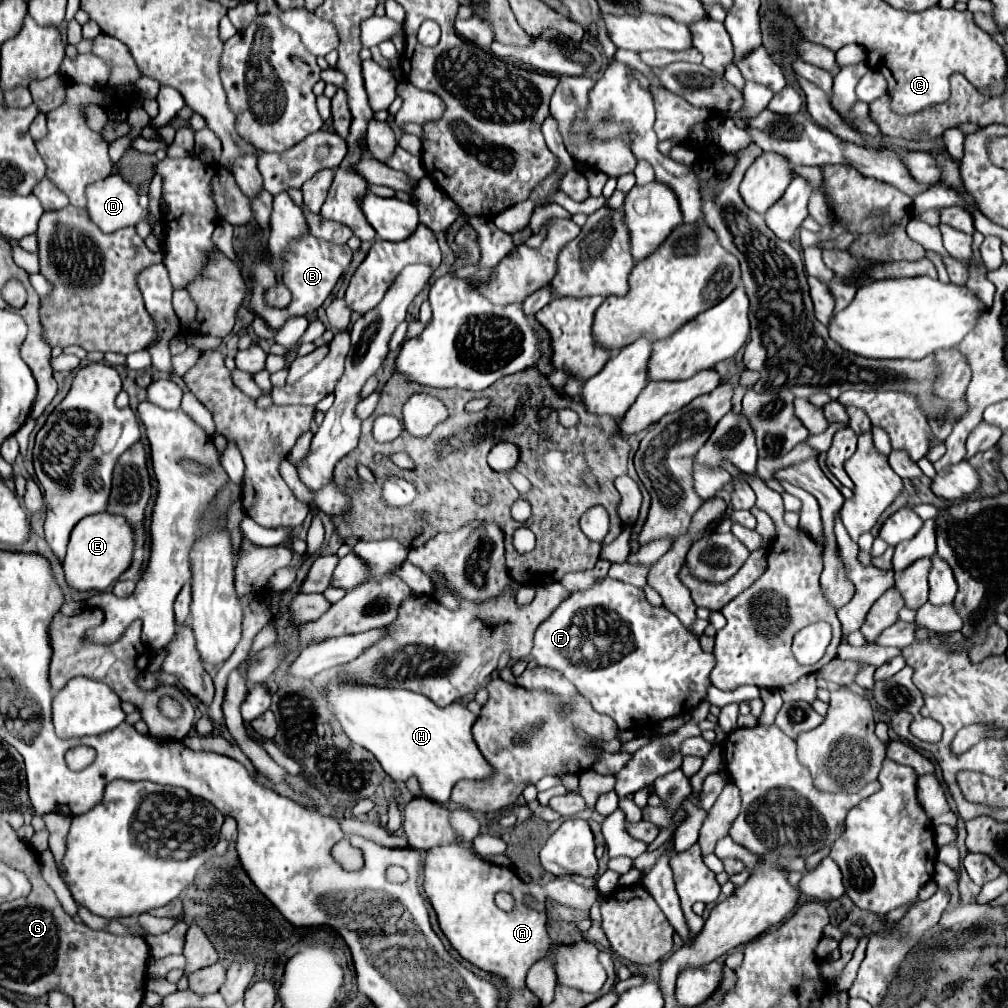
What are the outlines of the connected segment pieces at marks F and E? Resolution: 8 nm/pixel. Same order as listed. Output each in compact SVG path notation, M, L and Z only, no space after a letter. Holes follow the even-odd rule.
M609 576L597 578L587 590L571 592L557 610L537 628L531 656L539 666L559 670L571 680L577 690L591 702L591 706L611 716L621 730L639 732L641 726L663 722L671 716L691 712L703 698L709 686L707 674L715 666L715 656L703 652L699 640L689 634L683 624L665 606L651 606L643 594L643 588L613 580ZM581 638L595 646L595 660L581 664Z
M99 512L85 516L71 532L67 545L67 556L63 560L63 570L67 584L75 590L107 590L117 582L117 578L131 566L135 536L131 532L125 516Z

